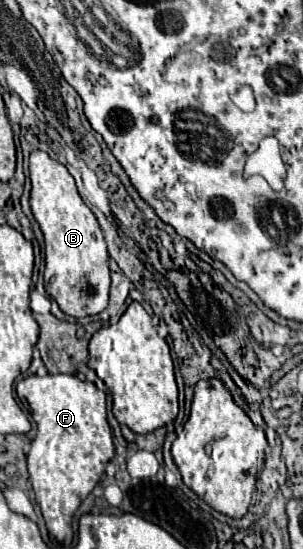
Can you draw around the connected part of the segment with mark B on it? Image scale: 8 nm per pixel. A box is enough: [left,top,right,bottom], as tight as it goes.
[29,151,109,317]

